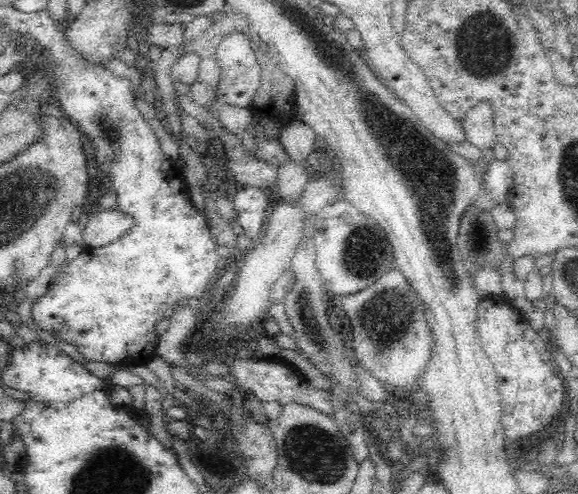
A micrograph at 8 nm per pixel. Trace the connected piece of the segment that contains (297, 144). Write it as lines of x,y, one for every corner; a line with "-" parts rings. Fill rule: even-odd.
292,119
287,125
281,126
278,137
291,159
289,161
295,161
298,165
307,161
316,138
313,129
299,119

